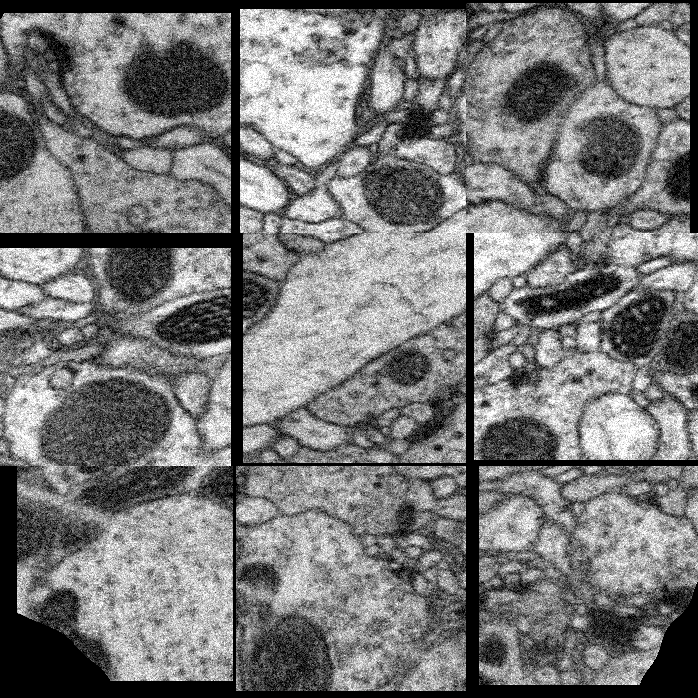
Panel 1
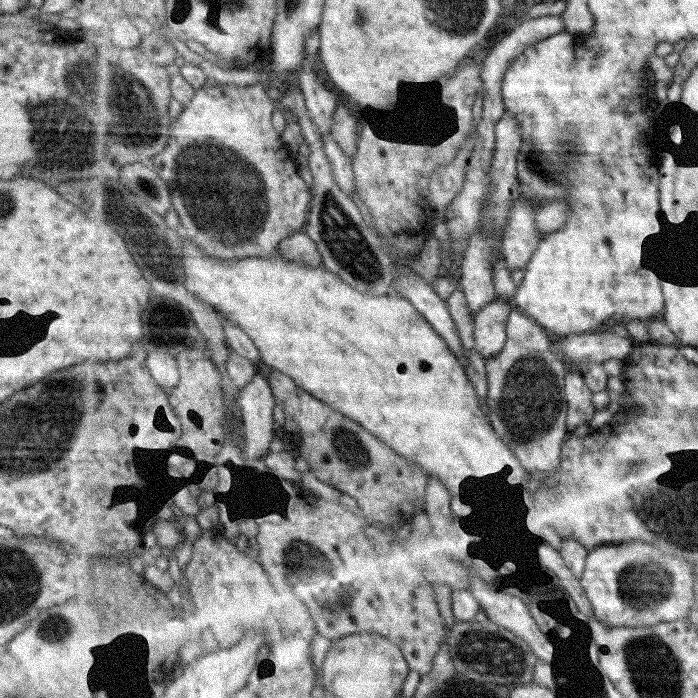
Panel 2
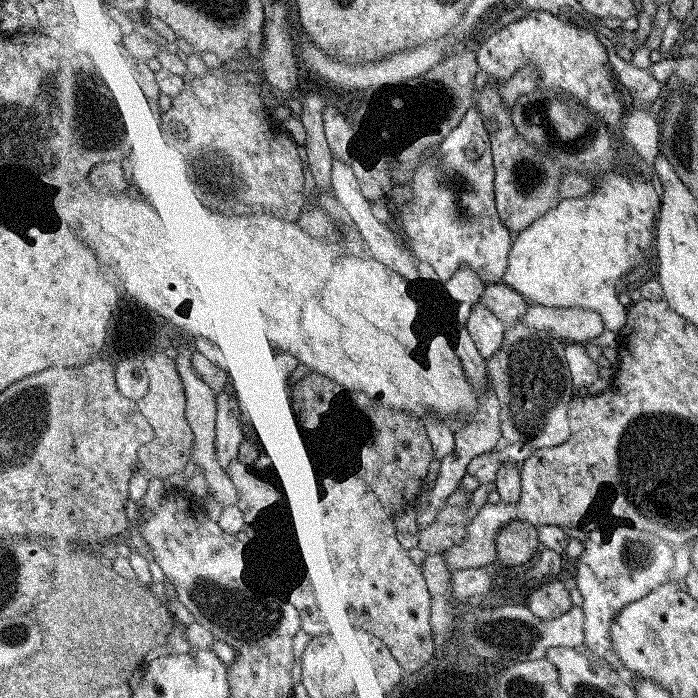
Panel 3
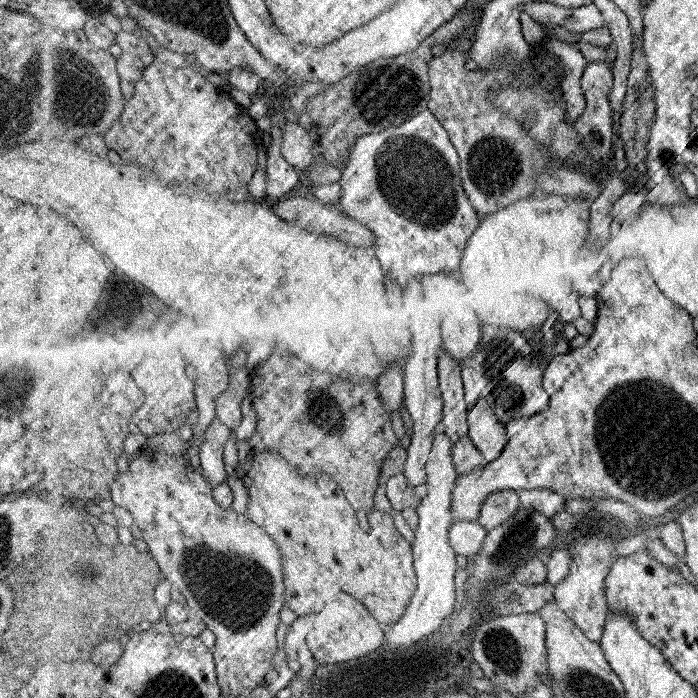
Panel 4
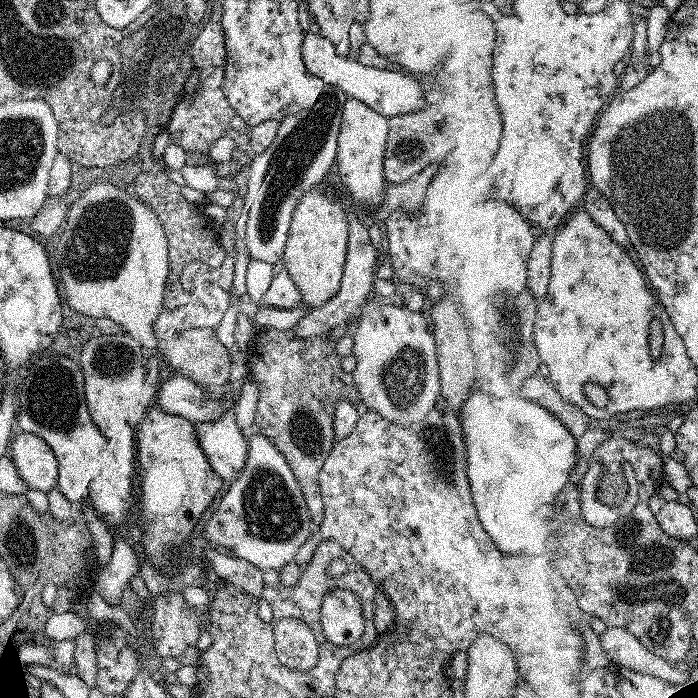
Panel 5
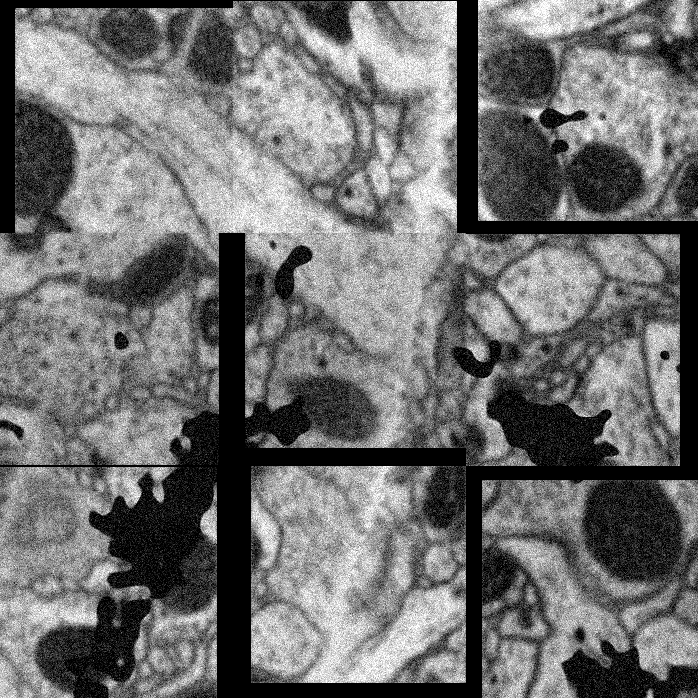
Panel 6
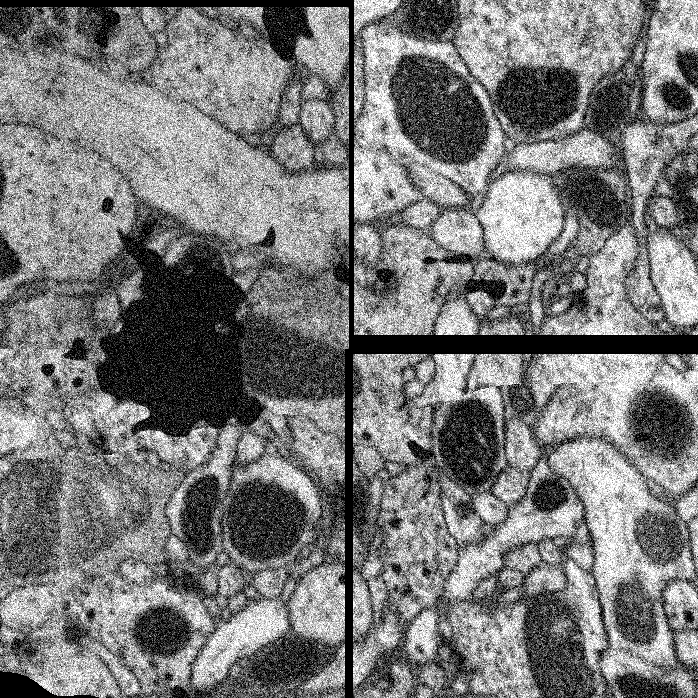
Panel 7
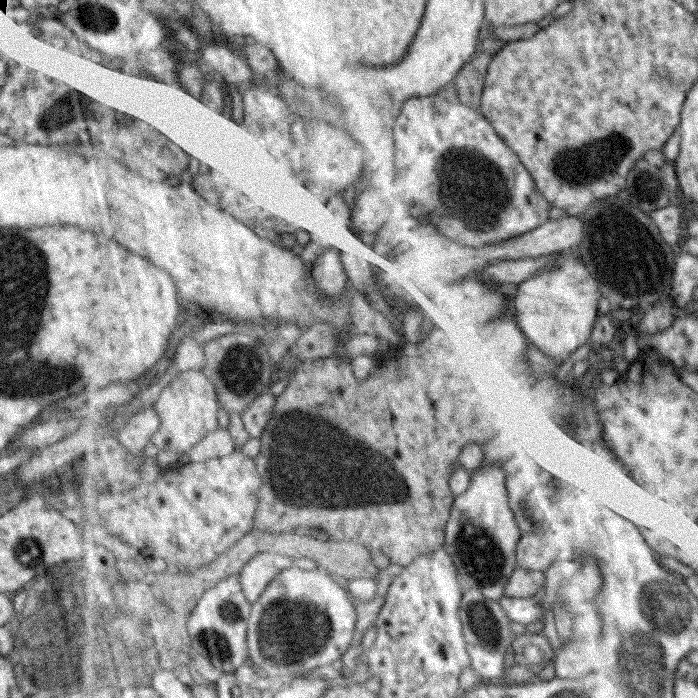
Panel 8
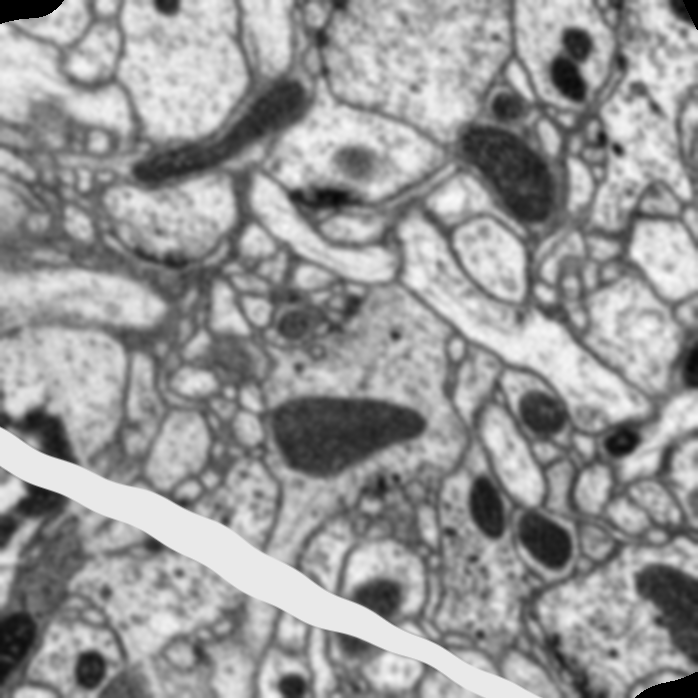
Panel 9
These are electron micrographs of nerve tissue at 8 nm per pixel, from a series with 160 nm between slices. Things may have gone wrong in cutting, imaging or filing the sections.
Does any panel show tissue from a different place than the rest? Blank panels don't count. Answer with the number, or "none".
5

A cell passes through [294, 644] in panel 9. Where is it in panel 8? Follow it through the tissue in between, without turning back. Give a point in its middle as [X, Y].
[263, 571]

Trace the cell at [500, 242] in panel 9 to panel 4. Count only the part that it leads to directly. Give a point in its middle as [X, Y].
[518, 259]

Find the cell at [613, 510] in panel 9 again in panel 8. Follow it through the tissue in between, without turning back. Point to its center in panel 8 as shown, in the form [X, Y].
[575, 661]

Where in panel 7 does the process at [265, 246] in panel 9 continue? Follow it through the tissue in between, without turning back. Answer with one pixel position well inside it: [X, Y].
[317, 118]

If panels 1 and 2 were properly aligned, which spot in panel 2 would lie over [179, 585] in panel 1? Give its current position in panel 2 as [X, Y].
[58, 303]

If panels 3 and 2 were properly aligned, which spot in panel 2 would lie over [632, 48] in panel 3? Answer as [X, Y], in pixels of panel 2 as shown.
[649, 80]

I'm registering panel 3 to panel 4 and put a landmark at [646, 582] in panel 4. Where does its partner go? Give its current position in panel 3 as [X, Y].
[669, 616]

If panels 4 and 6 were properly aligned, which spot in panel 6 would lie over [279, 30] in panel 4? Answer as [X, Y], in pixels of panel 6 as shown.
[403, 15]

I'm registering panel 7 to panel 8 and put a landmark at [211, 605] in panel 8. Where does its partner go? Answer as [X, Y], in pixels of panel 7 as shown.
[192, 493]

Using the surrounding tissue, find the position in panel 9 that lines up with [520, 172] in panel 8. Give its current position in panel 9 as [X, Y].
[392, 133]

